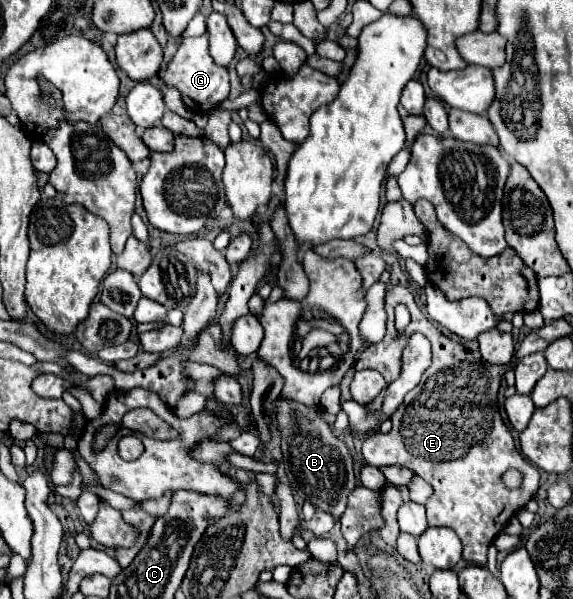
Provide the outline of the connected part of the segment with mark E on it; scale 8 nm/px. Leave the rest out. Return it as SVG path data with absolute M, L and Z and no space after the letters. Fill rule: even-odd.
M403 285L397 287L389 287L387 289L387 297L385 297L385 311L387 311L387 333L385 337L375 343L369 345L359 359L355 361L355 371L363 371L363 369L375 369L383 375L389 384L396 380L401 370L402 352L406 346L410 336L414 333L421 333L431 341L431 367L423 373L423 381L419 383L419 387L415 387L411 391L411 395L405 397L405 401L401 403L401 407L393 413L393 429L391 433L383 435L383 433L371 433L365 441L363 441L363 459L373 465L373 467L385 467L385 465L401 465L401 467L409 467L415 475L419 475L421 479L425 479L435 493L431 495L431 499L427 501L427 521L431 527L451 527L461 543L463 543L463 559L485 567L487 565L487 549L491 545L491 541L503 531L503 527L509 523L509 519L515 515L517 509L525 507L527 501L537 493L539 489L539 471L537 467L533 467L531 463L527 463L521 453L515 449L513 437L507 431L507 427L501 421L499 409L497 409L497 391L499 391L499 383L501 377L507 369L511 369L511 365L517 361L517 357L509 363L509 365L489 365L481 359L481 355L467 351L461 343L451 341L449 337L445 337L431 321L425 319L423 311L417 307L413 295L409 293L409 289L405 289ZM395 305L407 305L409 313L411 313L411 323L406 328L405 334L398 336L394 327L394 309ZM507 469L519 469L523 473L523 483L519 489L511 491L503 485L501 475Z

